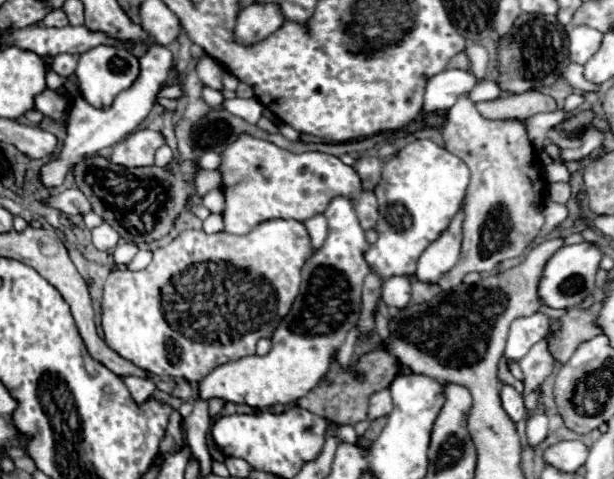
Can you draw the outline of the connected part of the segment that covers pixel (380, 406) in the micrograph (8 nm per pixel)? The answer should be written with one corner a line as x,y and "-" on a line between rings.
387,389
371,395
371,399
369,399
369,421
377,419
377,417
385,417
391,411
393,411
393,401
391,401
391,395

